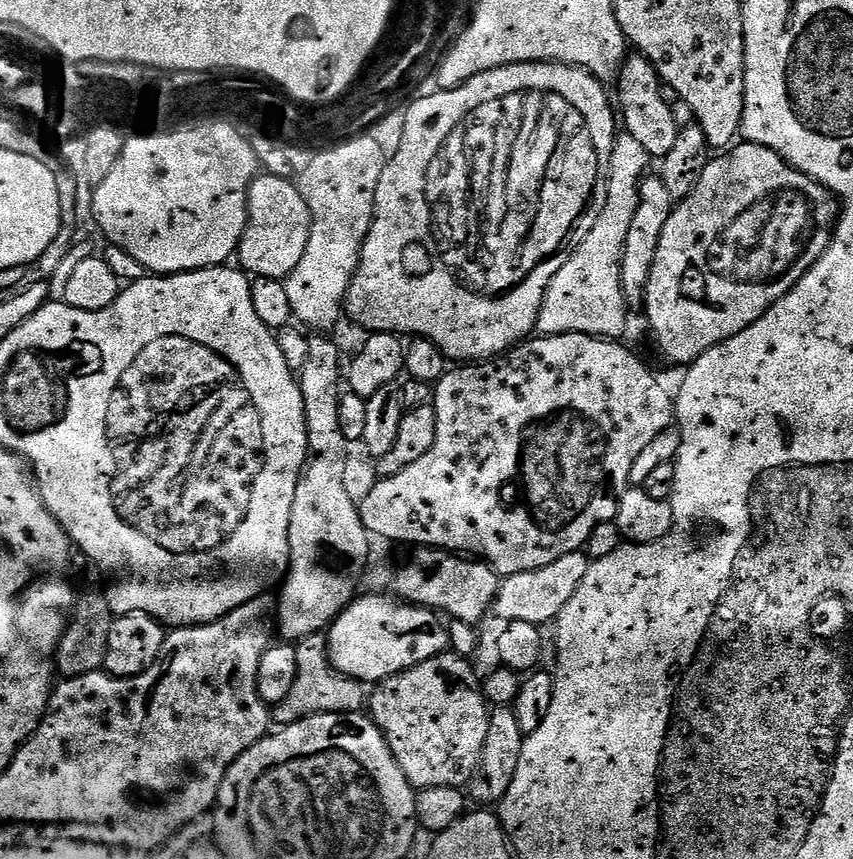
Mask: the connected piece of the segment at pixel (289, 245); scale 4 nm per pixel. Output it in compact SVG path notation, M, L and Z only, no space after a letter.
M271 174L257 175L248 188L248 225L240 239L239 267L253 277L283 280L291 274L294 266L298 266L302 254L306 254L311 225L310 210L299 187L291 179Z

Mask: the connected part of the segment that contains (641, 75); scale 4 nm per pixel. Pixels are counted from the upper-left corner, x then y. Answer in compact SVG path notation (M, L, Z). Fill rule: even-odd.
M625 55L624 63L621 64L614 80L616 83L614 96L618 101L619 115L622 117L622 128L627 135L632 136L642 145L642 150L646 150L649 158L663 158L666 154L670 154L670 149L674 146L674 138L678 138L681 128L674 122L669 98L664 97L666 88L658 70L644 55L633 55Z

